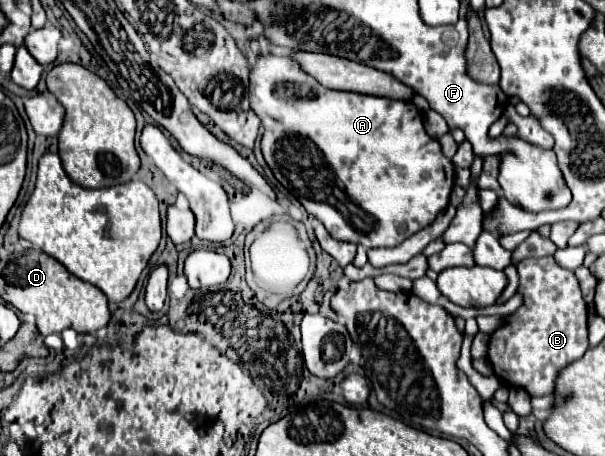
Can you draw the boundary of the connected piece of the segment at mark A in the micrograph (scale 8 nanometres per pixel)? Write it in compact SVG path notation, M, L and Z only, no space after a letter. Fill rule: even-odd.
M261 55L257 59L251 71L249 99L251 109L265 127L261 151L275 179L301 201L307 213L315 215L323 225L331 225L325 227L331 237L363 245L365 249L395 247L431 225L449 205L455 167L441 153L439 141L427 135L419 109L409 101L325 89L311 75L303 73L295 61L281 55ZM303 139L311 141L323 153L325 163L303 163ZM279 143L301 143L301 147L283 147Z

